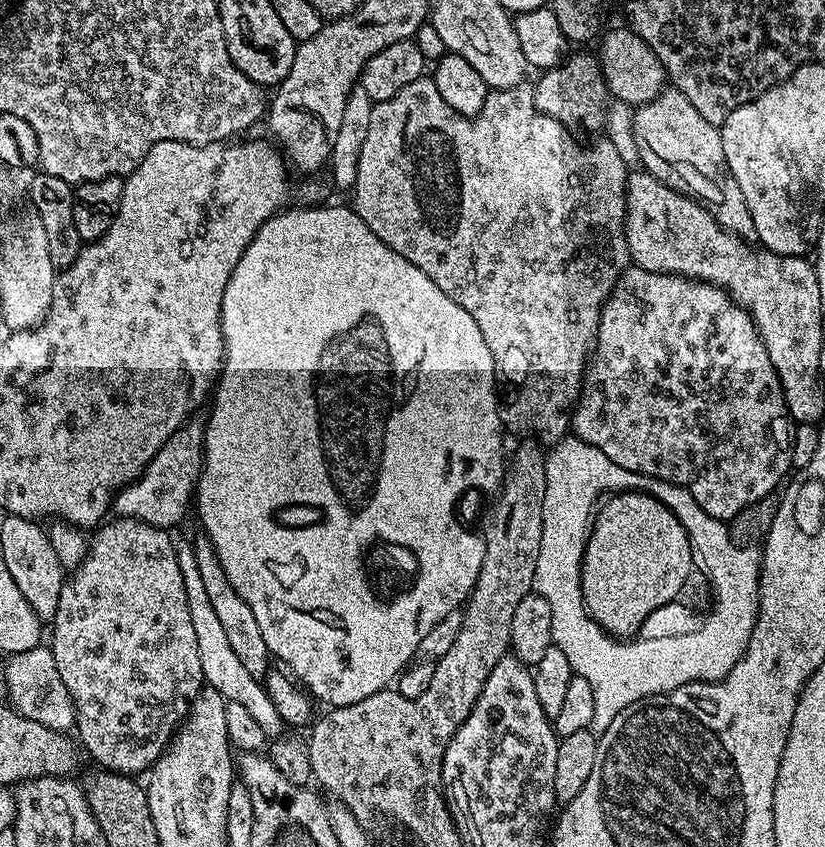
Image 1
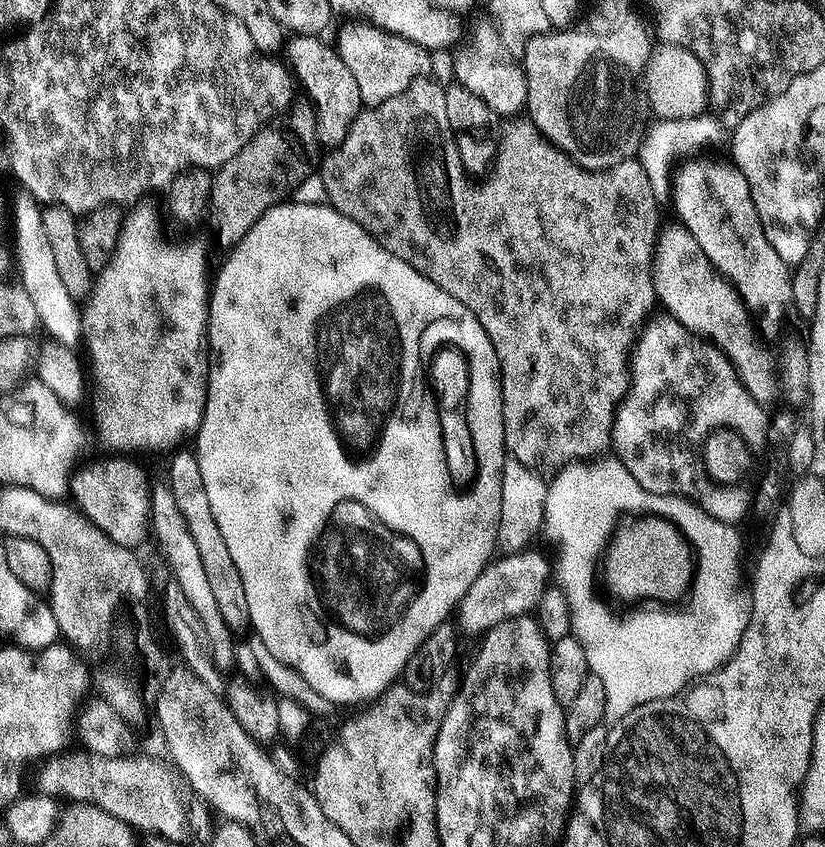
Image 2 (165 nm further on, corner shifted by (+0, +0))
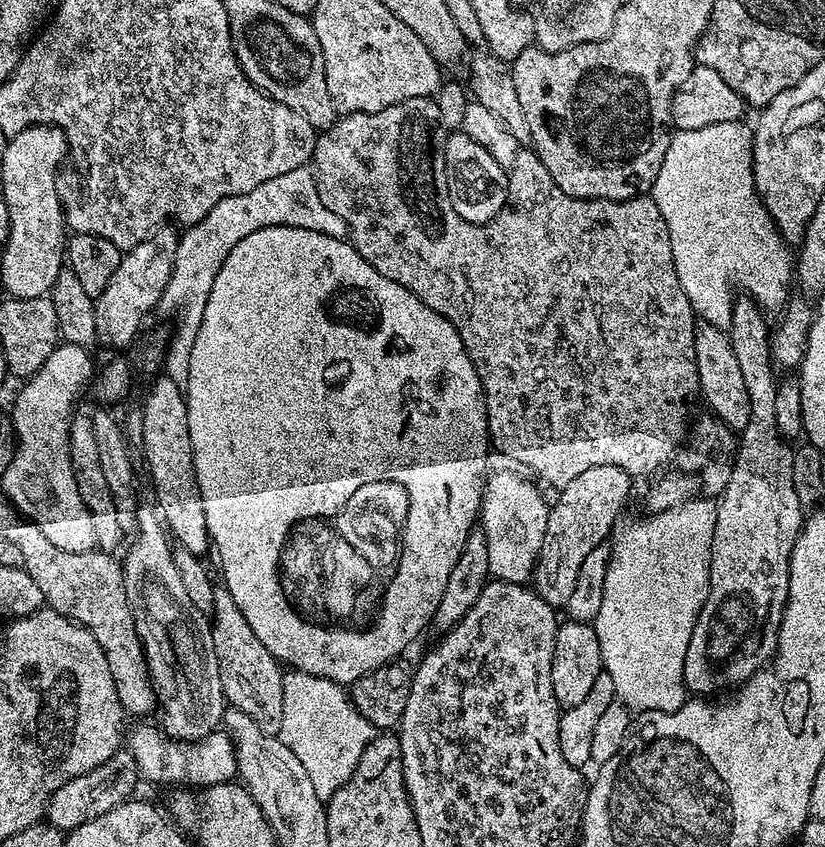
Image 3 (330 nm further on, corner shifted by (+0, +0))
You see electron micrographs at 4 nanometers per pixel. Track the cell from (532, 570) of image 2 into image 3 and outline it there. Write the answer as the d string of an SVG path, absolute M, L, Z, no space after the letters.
M594 466L559 489L557 496L560 497L551 501L545 537L534 569L534 591L552 608L567 609L574 585L578 583L578 570L582 570L582 562L590 550L613 535L617 527L616 519L632 492L632 484L633 477L618 466Z

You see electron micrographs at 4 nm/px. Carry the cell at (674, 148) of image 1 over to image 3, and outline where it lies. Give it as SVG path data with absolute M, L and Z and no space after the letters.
M740 302L732 305L732 322L730 325L730 339L734 358L738 358L738 366L742 366L742 382L746 382L746 390L750 394L750 422L739 433L738 447L734 452L736 465L730 468L730 482L726 482L724 495L719 497L716 504L716 521L714 522L714 538L712 539L712 561L710 562L710 582L708 583L708 597L702 606L702 610L696 619L694 630L690 634L690 646L686 646L686 658L684 659L684 686L692 694L712 694L708 692L720 692L723 688L735 690L761 668L765 667L775 657L776 643L780 633L780 623L784 620L784 607L788 601L788 583L790 582L790 558L794 550L794 542L804 527L806 519L805 509L798 498L798 490L794 490L794 451L793 445L789 443L778 428L778 419L775 417L775 398L778 385L778 372L772 362L772 337L770 335L770 324L759 304L755 302Z

